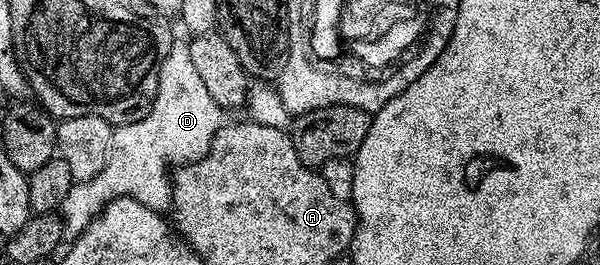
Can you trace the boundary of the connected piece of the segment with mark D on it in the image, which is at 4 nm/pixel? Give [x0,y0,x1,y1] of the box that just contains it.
[60,41,224,241]

